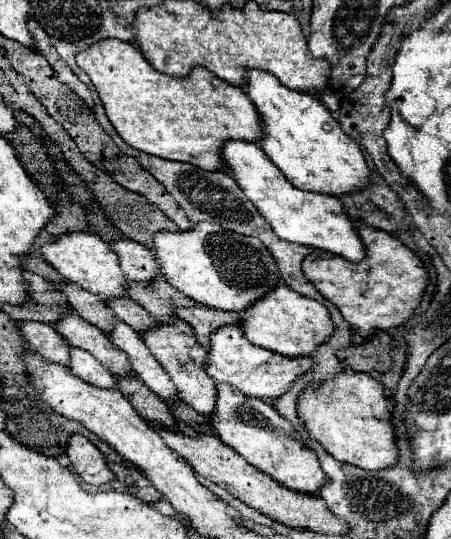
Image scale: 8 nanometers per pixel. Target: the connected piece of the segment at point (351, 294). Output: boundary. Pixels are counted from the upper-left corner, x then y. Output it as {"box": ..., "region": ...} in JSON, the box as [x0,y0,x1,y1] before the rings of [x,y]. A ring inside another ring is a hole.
{"box":[302,222,428,340],"region":[[[358,222],[358,232],[366,246],[366,260],[352,264],[342,256],[322,258],[318,252],[312,252],[302,262],[302,268],[308,280],[314,282],[316,290],[338,306],[352,328],[368,340],[378,330],[398,328],[412,316],[428,286],[428,270],[422,260],[396,236],[370,228],[362,222]]]}

